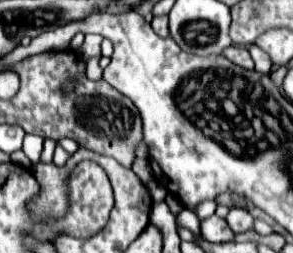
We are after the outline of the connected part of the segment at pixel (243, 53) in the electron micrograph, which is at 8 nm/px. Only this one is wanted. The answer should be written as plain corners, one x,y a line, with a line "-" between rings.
237,45
225,47
223,55
225,55
229,61
237,63
239,67
245,67
245,69
253,69
253,59
251,59
251,55
249,55
249,51
247,51
245,47
237,47

